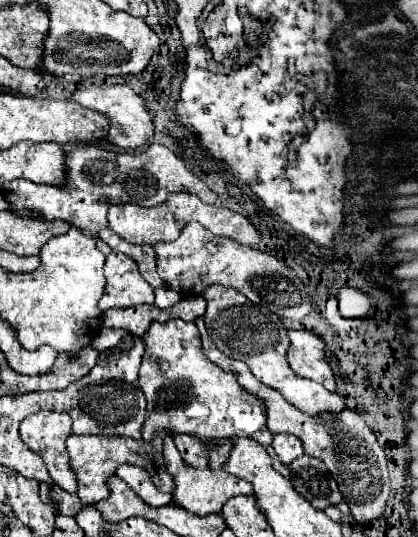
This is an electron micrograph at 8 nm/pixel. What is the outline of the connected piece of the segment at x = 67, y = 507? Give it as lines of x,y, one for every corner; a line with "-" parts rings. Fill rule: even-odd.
58,485
52,487
52,501
58,503
58,513
60,513
60,515
70,515
70,517
74,517
74,515
78,515
78,511
82,509
82,501
80,501
76,495
72,495
72,493
62,491

